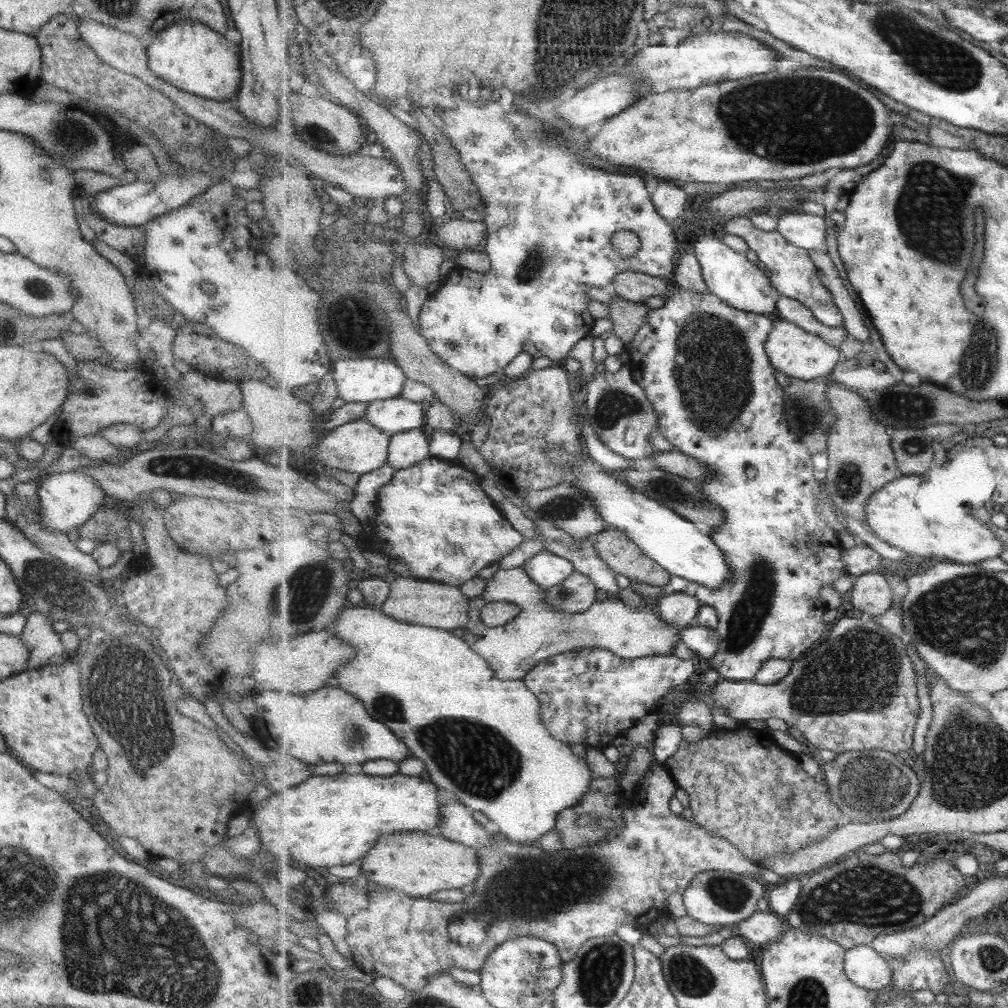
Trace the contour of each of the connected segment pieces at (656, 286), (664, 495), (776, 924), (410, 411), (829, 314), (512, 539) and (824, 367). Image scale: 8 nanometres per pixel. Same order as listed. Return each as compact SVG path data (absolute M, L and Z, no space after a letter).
M626 270L614 278L616 294L631 302L645 302L651 296L663 296L669 288L664 278L643 274L639 271Z
M651 460L635 464L633 469L609 472L609 474L629 483L631 487L640 490L649 498L657 499L660 503L675 509L675 512L690 519L691 522L702 525L709 533L715 532L714 528L721 526L726 521L722 506L714 504L710 498L706 497L706 494L702 493L702 485L698 480L667 473L667 470L658 469Z
M758 911L748 920L738 924L738 932L746 941L763 947L783 939L787 926L787 920L774 912Z
M402 397L376 400L369 403L363 418L393 437L395 434L407 433L423 426L427 407L423 403L411 402Z
M735 217L729 219L724 228L726 234L740 236L748 247L756 253L759 264L770 270L770 279L773 286L785 296L794 298L813 311L813 314L825 326L844 327L844 314L835 304L834 294L822 281L818 266L815 266L814 259L810 257L810 251L794 243L790 243L777 229L772 231L761 230L754 225L754 222L747 217Z
M435 457L427 458L416 466L396 470L392 481L378 490L375 532L364 533L367 545L377 553L381 552L383 547L388 552L389 560L391 557L402 560L414 579L457 587L473 580L483 569L509 556L526 540L502 513L499 504L485 494L479 483L481 479L461 464Z
M783 319L775 323L766 344L766 351L771 359L771 364L777 371L787 374L787 376L793 376L793 378L813 381L819 376L831 374L833 368L837 366L841 354L840 347L831 346L818 334L803 330L803 327L797 326L794 322Z

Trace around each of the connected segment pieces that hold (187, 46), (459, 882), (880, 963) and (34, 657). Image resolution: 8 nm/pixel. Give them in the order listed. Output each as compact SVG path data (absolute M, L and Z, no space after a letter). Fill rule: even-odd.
M176 22L160 30L146 46L147 69L167 84L209 100L229 100L238 91L241 76L240 47L200 22Z
M401 831L381 837L378 840L378 844L362 858L360 868L367 880L371 880L380 887L401 890L401 892L415 899L431 897L440 890L463 890L473 886L479 880L479 876L482 873L478 849L452 841L443 834L427 831Z
M869 945L845 950L845 974L866 990L884 991L893 982L894 967Z
M35 610L26 617L18 637L28 652L26 670L48 666L51 656L64 655L66 651L60 641L60 633L53 630L52 621Z

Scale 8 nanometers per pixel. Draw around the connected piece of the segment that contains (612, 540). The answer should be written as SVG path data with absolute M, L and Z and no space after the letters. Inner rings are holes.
M607 528L594 536L594 542L598 555L617 574L651 586L663 587L670 584L672 574L649 558L639 545L635 545L622 531Z

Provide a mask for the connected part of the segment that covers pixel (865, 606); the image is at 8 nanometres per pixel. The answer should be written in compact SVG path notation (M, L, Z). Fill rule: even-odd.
M883 572L865 573L854 578L850 594L855 610L875 616L885 614L893 604L892 586Z

